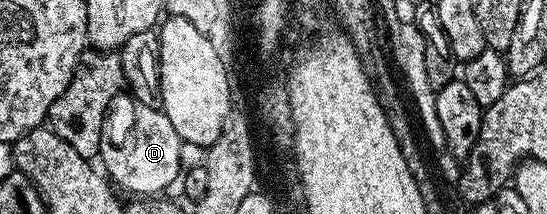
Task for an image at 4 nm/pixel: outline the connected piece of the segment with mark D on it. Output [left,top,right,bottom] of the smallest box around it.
[101,106,185,197]

